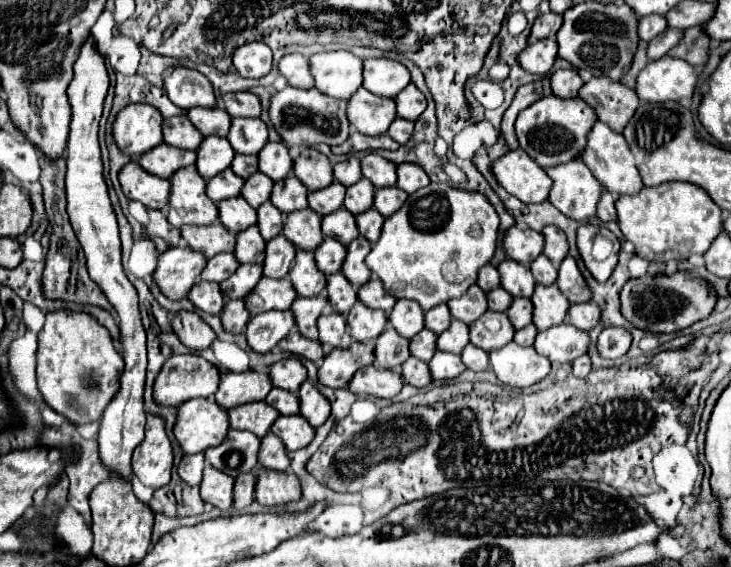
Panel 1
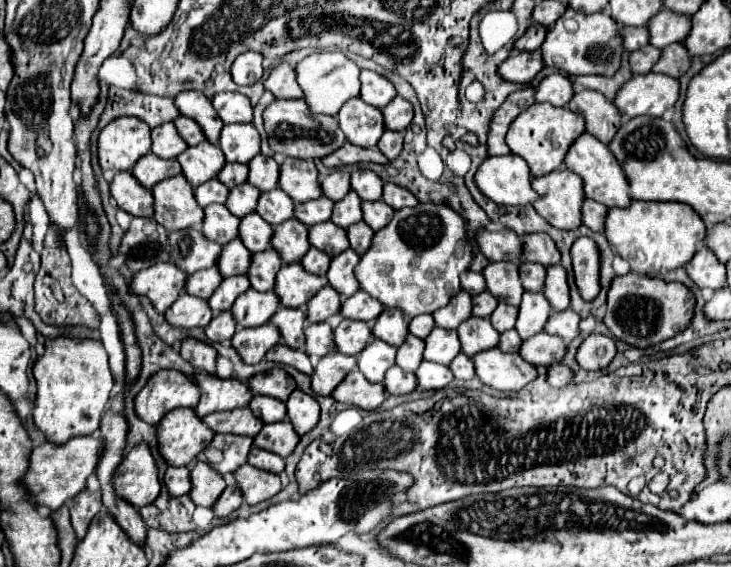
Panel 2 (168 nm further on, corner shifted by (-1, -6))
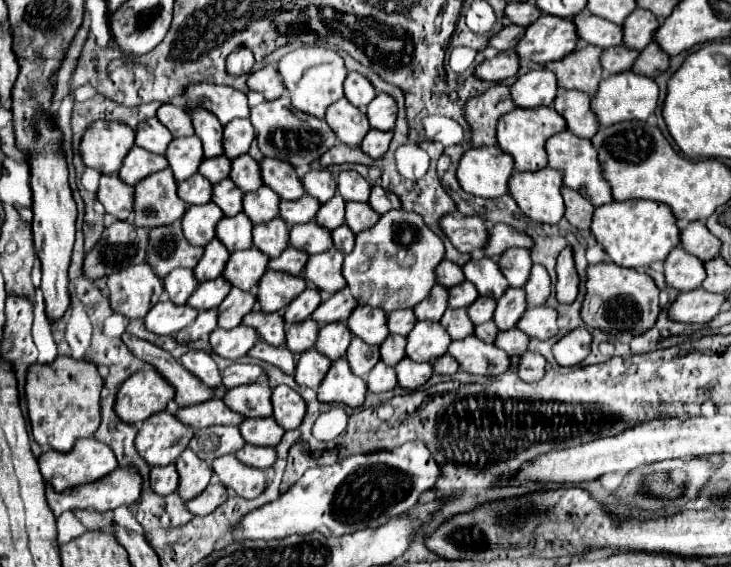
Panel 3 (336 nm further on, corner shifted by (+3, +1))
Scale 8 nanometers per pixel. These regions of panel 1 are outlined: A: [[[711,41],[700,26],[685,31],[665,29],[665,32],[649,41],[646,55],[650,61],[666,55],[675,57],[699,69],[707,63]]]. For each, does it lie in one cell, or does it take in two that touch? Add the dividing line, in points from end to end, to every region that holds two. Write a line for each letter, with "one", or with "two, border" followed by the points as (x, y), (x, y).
A: two, border (683, 31), (676, 45), (665, 54)

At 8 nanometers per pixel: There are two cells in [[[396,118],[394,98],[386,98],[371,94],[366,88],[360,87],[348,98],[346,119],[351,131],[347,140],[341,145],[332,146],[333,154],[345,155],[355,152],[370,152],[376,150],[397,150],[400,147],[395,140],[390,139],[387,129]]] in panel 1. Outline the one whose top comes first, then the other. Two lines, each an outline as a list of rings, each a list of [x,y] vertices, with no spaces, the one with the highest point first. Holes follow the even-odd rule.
[[[360,87],[348,98],[346,119],[351,129],[367,136],[381,136],[396,118],[394,98],[371,94]]]
[[[351,129],[349,137],[341,145],[332,146],[333,154],[345,155],[355,152],[370,152],[376,150],[397,150],[400,145],[390,139],[386,133],[381,136],[367,136]]]

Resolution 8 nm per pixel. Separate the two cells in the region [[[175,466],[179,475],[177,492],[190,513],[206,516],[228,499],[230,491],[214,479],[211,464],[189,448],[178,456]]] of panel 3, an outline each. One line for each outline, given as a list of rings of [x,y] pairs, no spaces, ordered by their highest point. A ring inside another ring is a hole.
[[[189,448],[178,456],[175,466],[179,475],[177,492],[184,502],[201,495],[214,479],[211,464],[200,459]]]
[[[211,480],[210,484],[201,495],[185,502],[185,507],[195,516],[206,516],[216,510],[218,505],[222,505],[230,494],[229,490],[217,480]]]

